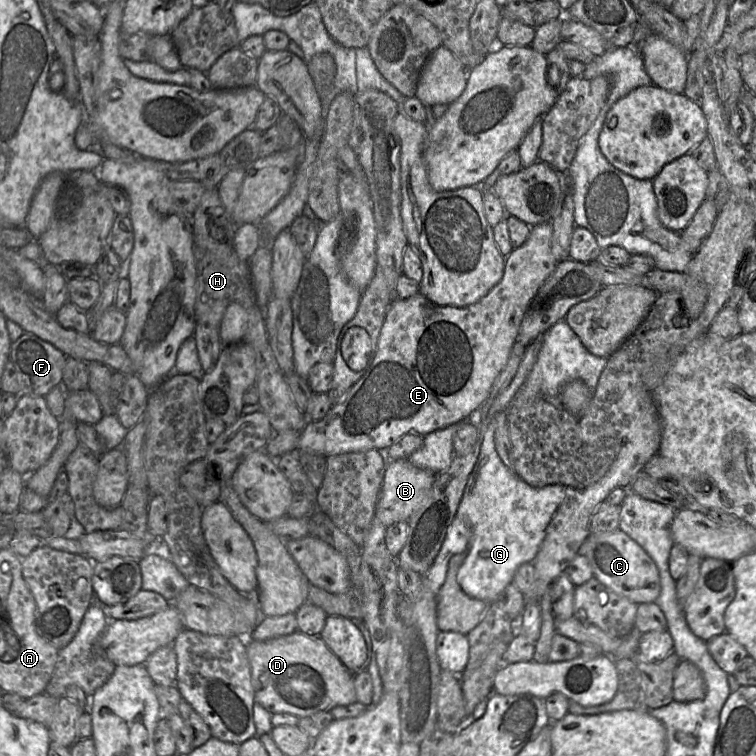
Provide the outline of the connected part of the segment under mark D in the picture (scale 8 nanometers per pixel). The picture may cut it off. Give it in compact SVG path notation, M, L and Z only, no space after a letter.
M296 631L266 641L245 641L255 702L271 714L289 713L302 718L357 702L354 675L320 636Z

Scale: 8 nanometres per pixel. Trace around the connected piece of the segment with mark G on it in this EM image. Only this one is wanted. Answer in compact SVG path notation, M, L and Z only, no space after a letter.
M494 418L484 433L479 456L469 475L456 515L447 529L438 555L425 575L429 588L435 594L444 584L450 559L455 555L461 555L462 562L456 572L456 581L463 592L471 598L489 604L495 602L504 588L513 583L518 567L523 563L533 563L546 529L565 498L566 487L563 485L532 487L510 471L497 453L495 429Z

